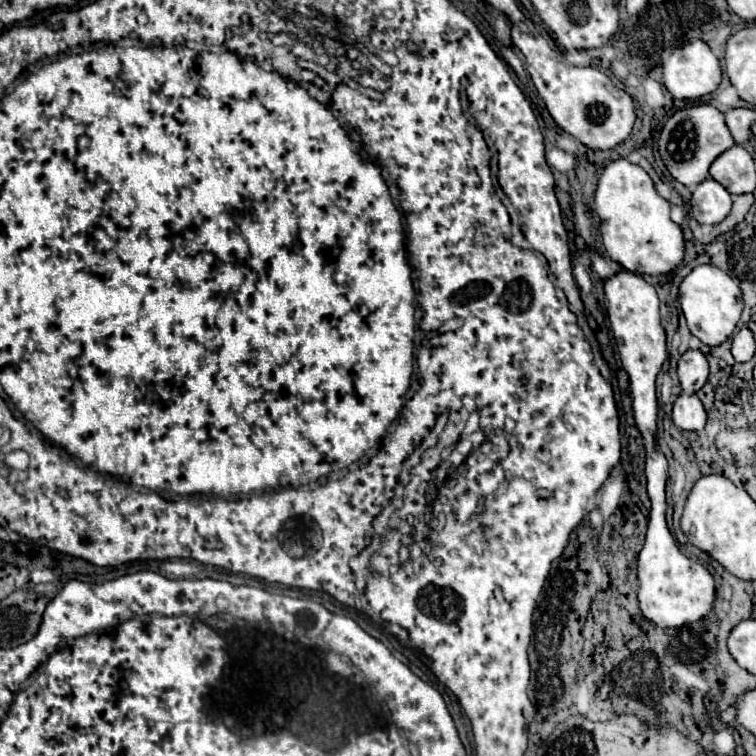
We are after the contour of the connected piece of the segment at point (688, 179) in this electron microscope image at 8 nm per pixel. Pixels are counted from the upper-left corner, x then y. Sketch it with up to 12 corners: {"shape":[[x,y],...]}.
{"shape":[[714,105],[676,111],[658,141],[672,177],[708,177],[734,145]]}

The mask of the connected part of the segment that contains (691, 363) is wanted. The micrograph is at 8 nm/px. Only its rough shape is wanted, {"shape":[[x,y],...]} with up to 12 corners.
{"shape":[[686,351],[678,361],[684,393],[696,393],[708,379],[702,351]]}

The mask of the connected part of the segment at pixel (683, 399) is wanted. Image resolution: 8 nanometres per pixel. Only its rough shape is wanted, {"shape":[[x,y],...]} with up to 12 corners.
{"shape":[[696,395],[674,401],[674,425],[700,431],[706,411]]}

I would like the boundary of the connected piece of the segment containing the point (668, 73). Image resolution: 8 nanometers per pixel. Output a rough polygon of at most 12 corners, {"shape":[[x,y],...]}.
{"shape":[[702,39],[664,61],[674,99],[704,97],[722,79],[720,61]]}

